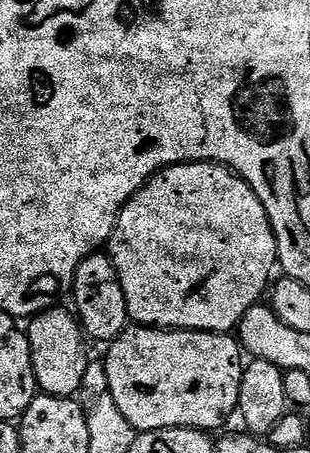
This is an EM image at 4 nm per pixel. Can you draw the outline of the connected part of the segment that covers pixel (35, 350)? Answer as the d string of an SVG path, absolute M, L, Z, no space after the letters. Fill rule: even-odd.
M61 308L45 309L29 322L28 328L34 374L39 390L48 397L74 397L82 389L84 371L88 364L88 338L82 332L77 316L69 308Z

